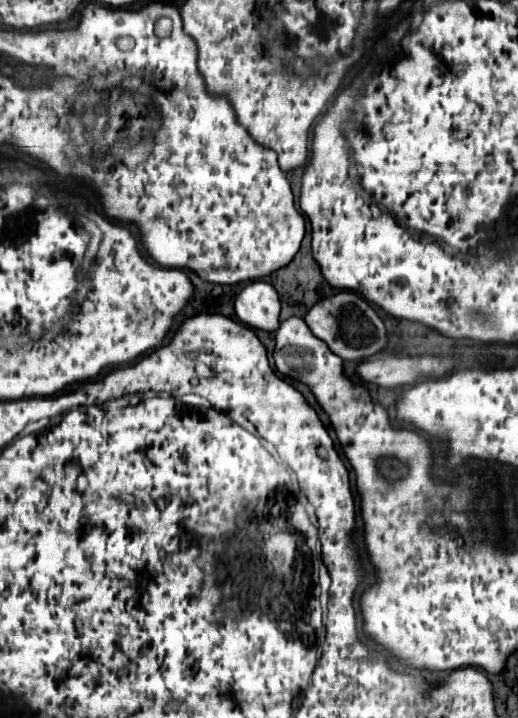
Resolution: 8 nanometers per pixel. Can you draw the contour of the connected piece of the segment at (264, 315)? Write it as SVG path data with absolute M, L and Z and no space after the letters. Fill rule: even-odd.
M254 281L246 285L236 297L234 307L236 307L238 319L246 325L262 331L278 329L280 299L276 289L270 283Z

